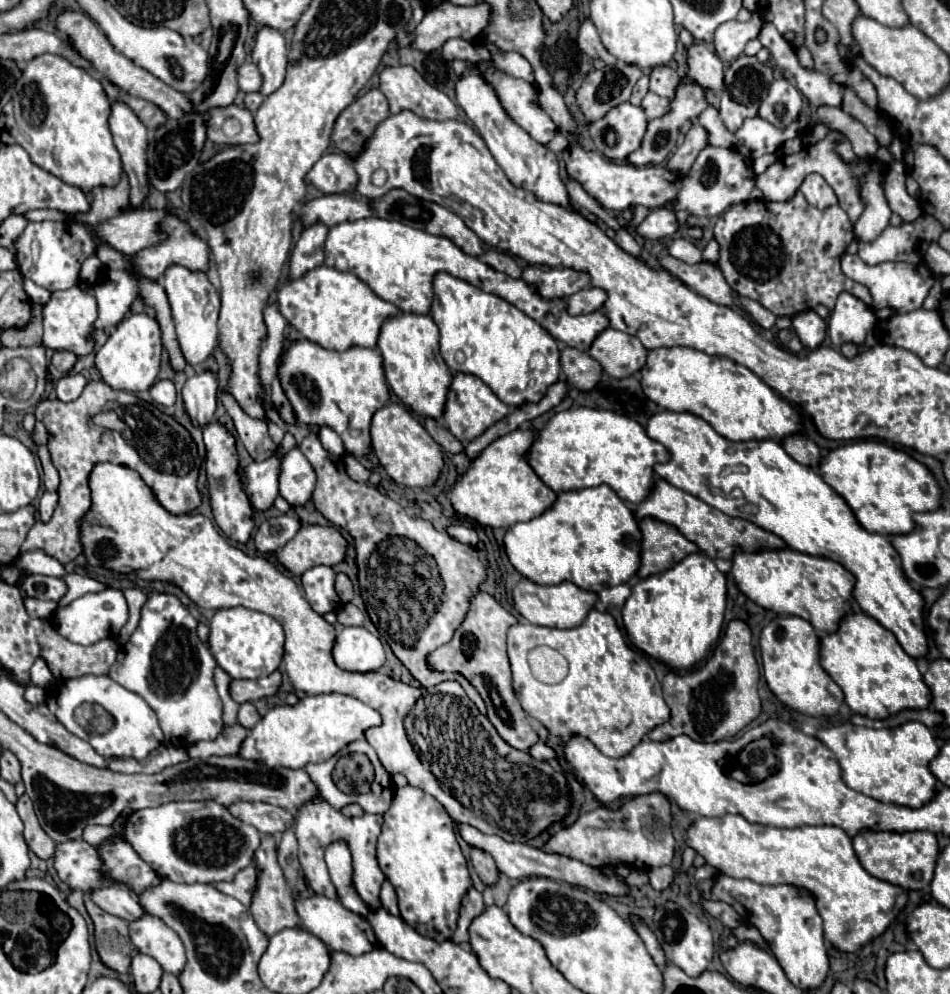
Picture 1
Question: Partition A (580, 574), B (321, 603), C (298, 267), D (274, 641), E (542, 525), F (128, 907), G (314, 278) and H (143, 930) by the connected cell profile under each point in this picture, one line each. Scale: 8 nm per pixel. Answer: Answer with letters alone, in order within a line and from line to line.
A E
B
C
D
F
G
H

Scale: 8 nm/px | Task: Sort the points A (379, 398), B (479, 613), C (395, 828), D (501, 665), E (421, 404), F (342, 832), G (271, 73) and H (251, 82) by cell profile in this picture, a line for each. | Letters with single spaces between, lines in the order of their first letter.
A
B D
C
E
F
G
H

